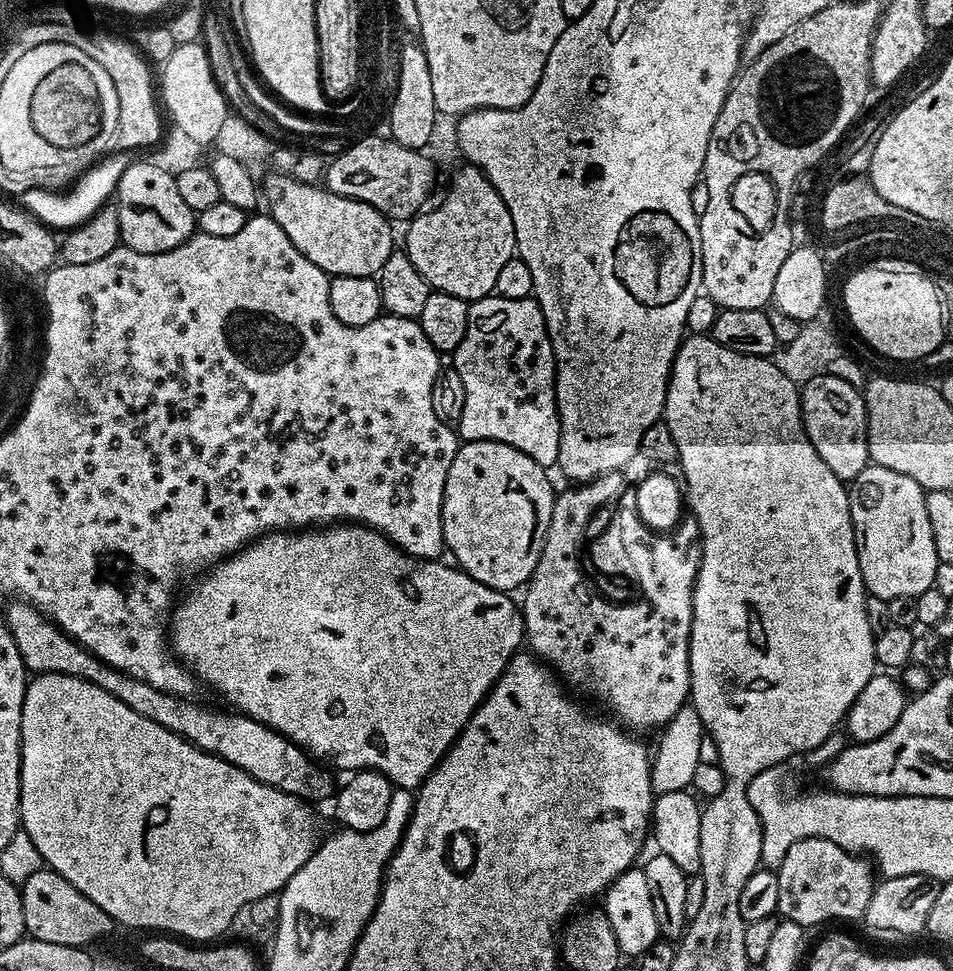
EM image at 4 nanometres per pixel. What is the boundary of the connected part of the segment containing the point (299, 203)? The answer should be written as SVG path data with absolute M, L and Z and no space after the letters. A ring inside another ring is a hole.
M271 174L265 180L262 180L262 196L266 201L268 200L268 208L266 208L267 215L274 218L274 222L278 222L278 226L282 226L282 230L286 230L286 238L290 238L290 242L294 242L294 246L298 246L298 250L302 250L302 254L306 254L306 258L310 258L310 262L314 262L314 266L318 266L321 270L328 273L329 277L334 276L371 276L375 277L382 270L382 262L386 262L386 258L390 258L390 254L394 250L392 244L392 228L394 228L393 221L389 220L387 216L382 215L380 211L374 206L370 206L361 200L354 198L346 198L342 194L334 194L333 192L325 190L323 187L314 184L303 184L289 176L281 176L279 174Z

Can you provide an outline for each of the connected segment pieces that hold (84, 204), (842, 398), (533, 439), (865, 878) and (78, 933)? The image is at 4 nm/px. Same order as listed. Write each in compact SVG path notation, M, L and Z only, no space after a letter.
M124 149L120 152L109 153L100 161L91 165L82 175L74 188L64 194L58 194L42 188L29 187L22 193L21 205L42 224L47 227L59 230L67 230L88 220L107 200L115 193L116 186L121 180L130 165L136 161L136 154L133 149Z
M818 375L800 388L800 413L808 441L818 450L818 458L834 470L839 480L851 482L868 467L868 411L861 389L842 378Z
M495 294L468 305L466 338L456 347L454 371L464 387L462 418L458 425L461 441L493 440L522 450L548 470L560 459L560 415L556 409L556 359L542 310L535 299L502 298Z
M802 838L786 850L780 867L775 869L778 878L777 913L783 919L805 926L824 924L833 916L836 920L859 921L866 906L870 906L874 868L863 855L842 850L826 838Z
M45 866L39 868L30 878L22 882L20 888L22 898L22 918L26 918L25 933L31 939L42 942L54 942L54 946L70 946L87 949L88 944L108 936L114 929L114 921L102 906L90 902L82 890L78 890L62 874Z

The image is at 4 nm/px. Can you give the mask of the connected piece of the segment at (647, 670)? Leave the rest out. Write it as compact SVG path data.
M607 472L601 476L597 476L595 480L587 482L577 483L575 486L568 486L564 493L557 495L552 501L552 513L550 514L550 526L546 530L544 535L544 545L542 546L542 554L538 558L538 566L534 570L534 574L530 579L526 587L523 589L522 595L524 595L524 604L522 600L522 611L524 613L524 638L526 641L526 648L531 655L535 656L537 660L543 662L569 689L577 688L580 692L585 692L588 696L593 696L596 700L601 700L610 711L611 715L615 717L617 721L625 729L631 730L636 734L644 734L647 728L656 728L655 730L663 729L665 724L670 722L670 718L674 718L674 714L678 714L678 710L682 710L690 700L690 693L692 691L692 683L690 682L690 638L692 637L692 591L696 589L696 575L700 569L700 549L702 547L702 541L700 539L700 527L696 521L695 516L688 514L681 519L680 523L675 528L671 529L667 534L663 532L653 532L651 528L646 527L639 516L635 514L629 514L629 516L616 516L615 508L620 504L620 495L626 490L626 483L624 477L620 472Z

